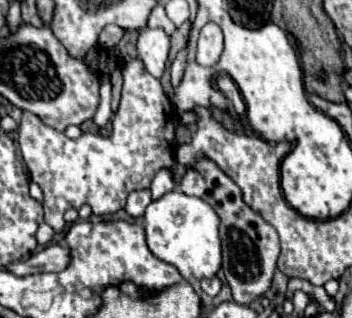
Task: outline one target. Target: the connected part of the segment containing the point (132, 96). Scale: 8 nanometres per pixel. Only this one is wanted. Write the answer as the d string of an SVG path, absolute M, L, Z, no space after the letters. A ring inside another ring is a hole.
M131 59L123 67L123 93L109 137L83 133L79 139L69 139L65 133L47 127L37 115L23 111L19 147L31 179L43 189L45 223L61 233L65 229L63 213L71 207L79 209L85 203L95 215L115 213L125 207L125 199L131 191L149 187L153 175L163 167L173 169L179 181L185 167L175 159L175 127L175 109L163 93L159 79L147 73L141 59Z

